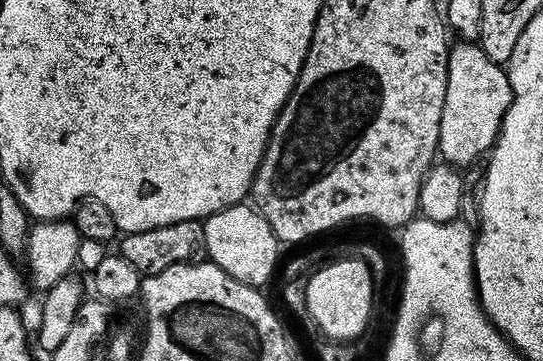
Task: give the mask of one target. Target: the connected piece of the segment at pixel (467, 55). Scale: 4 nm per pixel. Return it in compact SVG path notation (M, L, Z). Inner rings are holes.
M456 41L451 46L447 61L445 108L441 112L438 153L442 161L456 168L478 163L495 145L510 103L511 85L506 69L500 63L489 60L476 43Z

